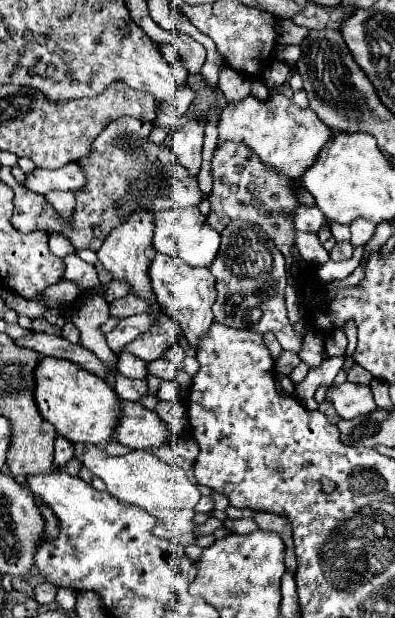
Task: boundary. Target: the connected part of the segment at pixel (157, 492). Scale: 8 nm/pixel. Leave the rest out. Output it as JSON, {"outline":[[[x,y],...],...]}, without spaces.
{"outline":[[[85,443],[75,445],[75,457],[81,461],[81,465],[89,467],[93,475],[105,481],[107,491],[113,497],[117,497],[123,503],[139,505],[141,509],[157,517],[161,525],[155,527],[155,535],[169,539],[173,543],[179,543],[183,547],[193,545],[197,541],[197,535],[195,535],[197,523],[193,521],[193,517],[195,517],[195,505],[201,499],[201,491],[197,489],[197,485],[193,485],[187,479],[187,475],[183,473],[179,465],[169,465],[163,459],[143,449],[131,451],[123,457],[109,457],[101,447],[85,445]]]}

